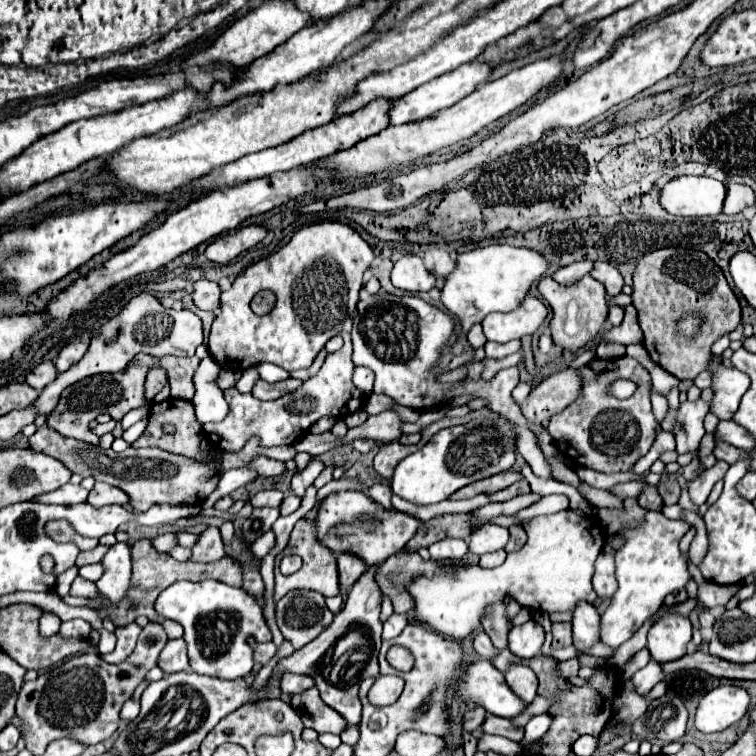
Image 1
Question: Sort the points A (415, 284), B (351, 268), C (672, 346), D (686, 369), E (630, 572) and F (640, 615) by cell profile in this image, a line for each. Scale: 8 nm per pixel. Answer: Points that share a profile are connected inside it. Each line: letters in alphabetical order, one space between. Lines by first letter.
A
B
C D
E F

